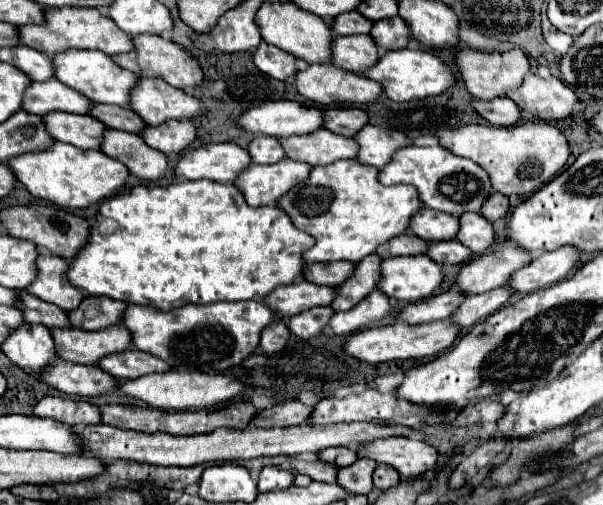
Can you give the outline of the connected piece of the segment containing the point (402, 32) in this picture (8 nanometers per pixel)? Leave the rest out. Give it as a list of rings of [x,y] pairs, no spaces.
[[[390,17],[376,21],[370,33],[382,49],[404,49],[410,43],[410,29],[402,17]]]

